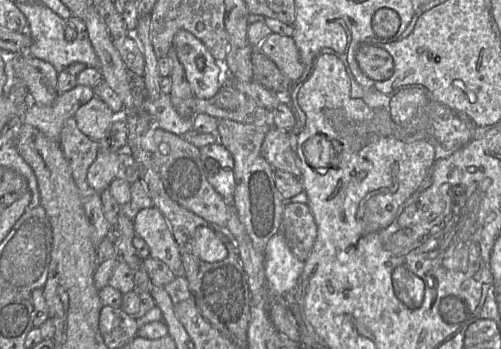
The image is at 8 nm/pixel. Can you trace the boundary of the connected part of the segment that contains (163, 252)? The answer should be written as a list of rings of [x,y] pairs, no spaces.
[[[155,207],[142,209],[133,222],[135,234],[150,248],[149,257],[164,262],[176,274],[181,274],[183,263],[179,246],[164,215]]]

